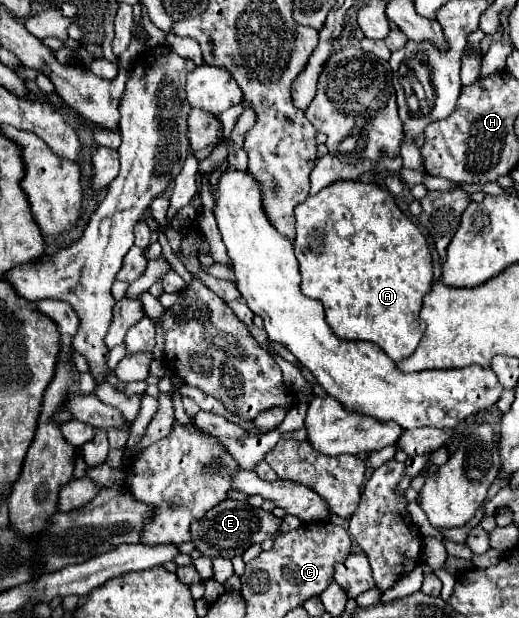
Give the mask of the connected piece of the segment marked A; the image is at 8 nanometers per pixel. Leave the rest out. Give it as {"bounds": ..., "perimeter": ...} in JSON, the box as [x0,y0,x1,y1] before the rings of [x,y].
{"bounds":[294,181,432,363],"perimeter":[[[338,181],[322,193],[310,195],[296,207],[294,255],[300,263],[302,293],[324,305],[326,323],[336,337],[376,343],[396,363],[414,353],[422,339],[422,329],[416,323],[418,313],[424,295],[432,287],[432,257],[424,235],[398,209],[386,189],[374,183]]]}

